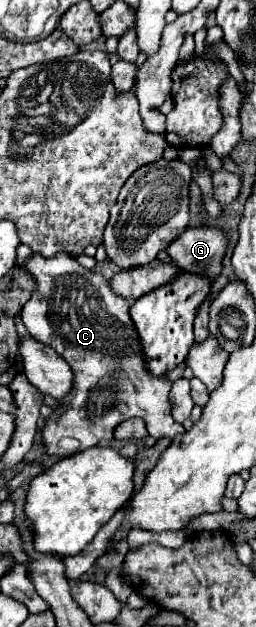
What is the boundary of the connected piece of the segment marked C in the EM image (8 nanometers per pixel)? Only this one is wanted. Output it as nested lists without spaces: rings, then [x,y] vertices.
[[[34,252],[26,260],[24,268],[36,282],[36,290],[22,308],[22,322],[38,342],[52,346],[58,352],[58,356],[62,356],[68,362],[74,374],[72,390],[58,400],[60,416],[46,418],[46,426],[42,430],[46,454],[62,458],[92,448],[100,440],[112,440],[114,428],[128,418],[142,418],[150,436],[156,440],[164,436],[174,438],[178,434],[184,434],[184,426],[170,416],[168,394],[172,382],[168,382],[164,376],[148,376],[148,370],[144,368],[144,356],[140,350],[140,342],[136,340],[136,328],[132,326],[128,314],[128,300],[118,294],[112,294],[112,288],[108,280],[102,278],[102,274],[82,268],[70,254],[56,254],[52,258],[44,258]]]

